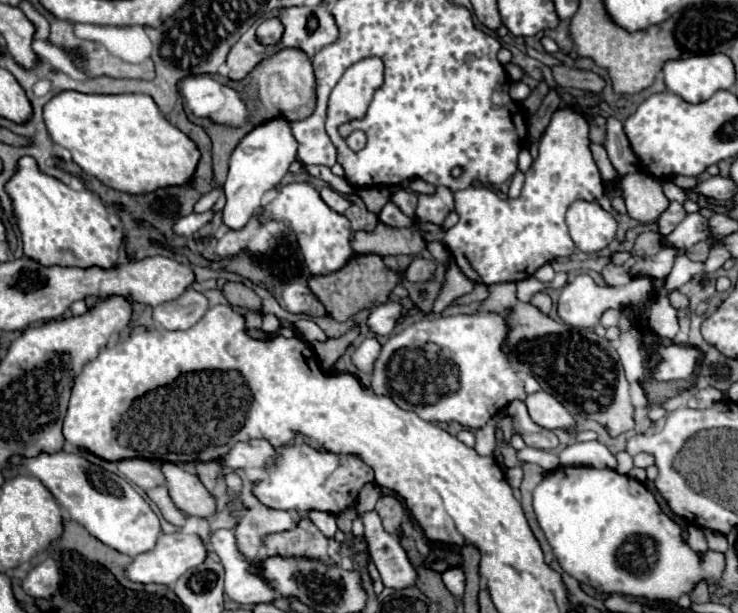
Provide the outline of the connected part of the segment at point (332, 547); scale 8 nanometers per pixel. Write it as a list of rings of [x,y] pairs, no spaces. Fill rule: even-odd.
[[[303,519],[293,531],[267,535],[263,541],[271,555],[283,555],[283,557],[303,555],[321,561],[333,561],[335,553],[339,551],[339,543],[325,539],[321,531],[311,523],[311,519]]]

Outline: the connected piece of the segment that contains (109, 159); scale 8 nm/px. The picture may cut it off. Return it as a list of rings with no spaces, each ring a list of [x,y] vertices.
[[[65,91],[43,109],[53,143],[71,151],[73,161],[111,189],[147,195],[163,187],[189,185],[195,177],[201,151],[193,139],[173,127],[157,103],[141,93],[85,95]]]

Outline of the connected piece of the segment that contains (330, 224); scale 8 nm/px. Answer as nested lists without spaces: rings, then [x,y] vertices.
[[[289,183],[285,185],[279,195],[261,209],[261,219],[277,219],[277,221],[289,221],[289,229],[297,235],[305,265],[313,275],[331,273],[335,269],[341,269],[347,259],[353,255],[351,247],[351,227],[347,217],[335,213],[319,195],[319,189],[311,183]]]

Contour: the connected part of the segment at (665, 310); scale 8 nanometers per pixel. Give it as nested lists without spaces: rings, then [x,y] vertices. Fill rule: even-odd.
[[[665,295],[655,297],[653,305],[651,305],[651,317],[649,317],[649,327],[655,335],[659,335],[661,339],[669,339],[673,341],[677,331],[679,331],[679,323],[677,323],[677,311],[671,307],[669,299]]]

